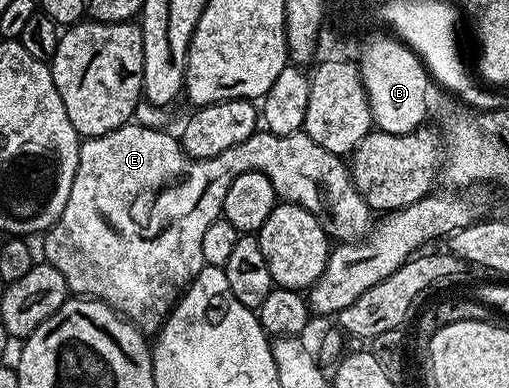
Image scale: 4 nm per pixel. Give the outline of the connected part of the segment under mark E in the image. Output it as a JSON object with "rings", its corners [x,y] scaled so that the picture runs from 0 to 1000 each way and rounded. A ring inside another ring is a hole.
{"rings":[[[251,317],[230,327],[230,338],[214,338],[214,348],[191,348],[169,356],[155,376],[155,418],[151,420],[151,446],[143,451],[143,482],[136,490],[136,515],[128,523],[128,544],[112,564],[112,575],[92,593],[84,621],[84,652],[90,680],[112,688],[120,709],[128,709],[128,729],[141,758],[157,765],[185,765],[189,776],[204,776],[208,786],[230,799],[240,817],[250,820],[259,838],[273,845],[273,856],[283,863],[310,861],[320,830],[336,807],[336,794],[350,781],[360,760],[361,745],[375,732],[375,724],[399,693],[399,660],[395,657],[395,624],[403,608],[403,595],[411,575],[418,575],[428,559],[438,557],[438,526],[442,500],[450,495],[450,482],[466,451],[481,451],[489,441],[517,446],[536,472],[536,492],[550,521],[589,528],[599,544],[607,544],[642,598],[644,613],[660,624],[701,621],[707,611],[719,611],[729,598],[733,577],[733,541],[721,531],[717,513],[701,492],[701,482],[690,459],[690,441],[684,418],[668,397],[654,389],[639,389],[631,369],[615,369],[607,348],[599,340],[578,343],[576,348],[536,348],[523,338],[505,338],[489,348],[466,379],[450,379],[450,389],[434,389],[434,399],[418,399],[411,410],[387,410],[373,405],[361,389],[354,356],[336,345],[328,332],[295,332],[277,327],[263,317]]]}

